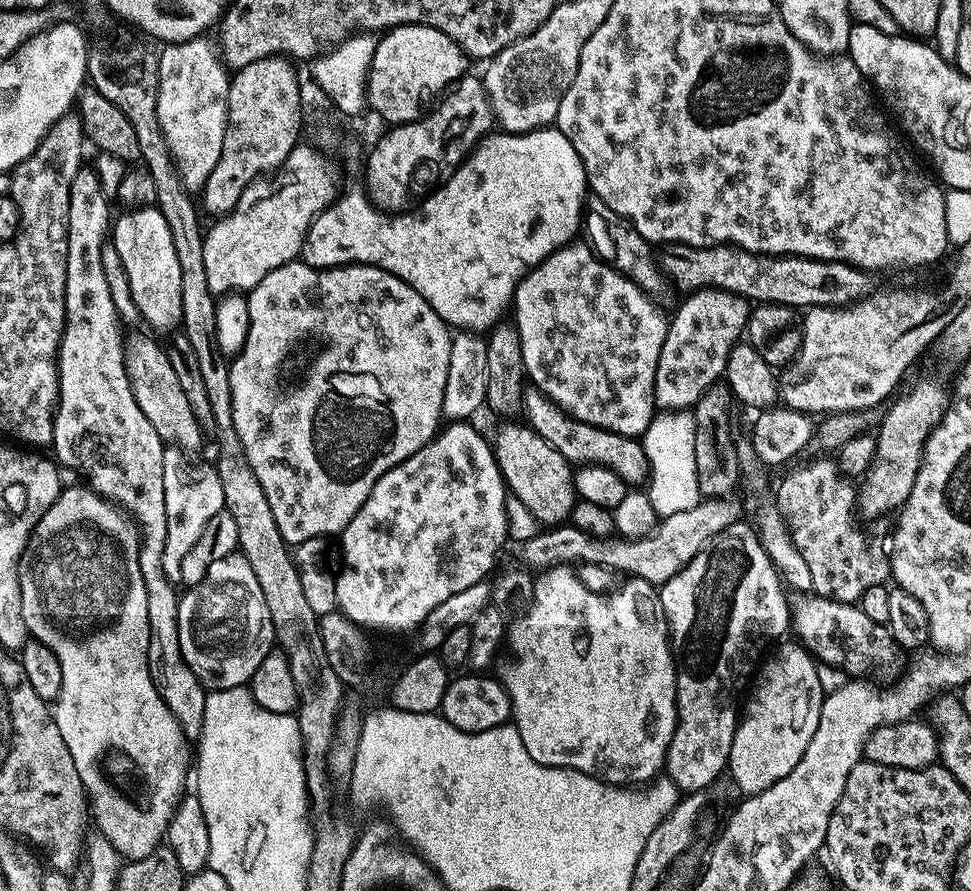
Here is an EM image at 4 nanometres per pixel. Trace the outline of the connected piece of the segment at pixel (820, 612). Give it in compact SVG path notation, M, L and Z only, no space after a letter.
M796 594L791 597L790 600L790 628L794 633L796 631L795 639L799 641L799 643L803 644L805 648L808 649L809 652L812 653L813 657L821 665L831 666L833 668L843 668L845 672L848 673L849 677L852 678L864 678L869 674L868 668L888 668L892 663L896 660L896 652L898 653L898 645L895 638L892 636L892 633L888 631L887 627L883 624L879 624L878 622L874 622L874 618L866 618L866 614L860 607L856 604L847 604L846 602L840 602L838 600L831 600L830 598L826 598L825 596L817 596L815 594Z

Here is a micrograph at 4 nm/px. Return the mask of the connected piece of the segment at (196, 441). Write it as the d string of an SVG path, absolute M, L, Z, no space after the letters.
M129 331L124 338L124 365L134 402L138 402L142 414L150 418L150 426L158 430L161 440L181 444L184 448L196 448L200 444L202 433L194 418L194 410L190 410L190 402L186 402L186 394L170 366L168 349L152 337L155 335L151 331L143 331Z

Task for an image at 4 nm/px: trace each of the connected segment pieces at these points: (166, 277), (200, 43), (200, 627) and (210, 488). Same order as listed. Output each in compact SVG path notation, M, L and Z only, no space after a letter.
M153 206L150 208L134 208L125 211L124 216L115 217L114 223L110 228L110 242L118 250L118 254L122 257L122 266L126 266L126 278L130 278L130 294L134 298L134 304L140 312L140 320L143 321L149 329L156 328L172 328L168 330L176 330L181 327L180 319L182 318L182 270L178 267L178 254L174 254L174 238L170 238L170 226L166 226L166 218L162 218L159 208Z
M197 38L183 40L177 44L164 44L158 52L160 62L160 85L158 86L158 126L162 126L162 134L166 138L166 146L172 155L172 161L180 175L180 181L189 193L201 191L210 178L210 170L218 166L218 158L222 154L222 138L228 125L228 85L230 72L217 49L207 44L207 39Z
M239 551L210 565L206 570L206 578L202 582L191 585L188 592L178 600L178 642L182 646L182 658L190 670L208 690L226 690L227 688L243 688L251 681L254 670L262 666L262 658L274 651L276 635L274 622L270 622L270 610L266 606L266 598L262 594L262 586L258 586L258 577L254 574L250 562L241 556Z
M215 463L172 464L164 466L164 489L166 490L166 550L162 550L162 568L166 574L176 578L180 575L182 558L198 540L206 522L214 514L224 511L222 482L216 473Z

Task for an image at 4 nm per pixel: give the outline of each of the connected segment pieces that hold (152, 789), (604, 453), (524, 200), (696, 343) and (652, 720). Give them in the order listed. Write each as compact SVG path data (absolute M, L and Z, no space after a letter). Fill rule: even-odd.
M81 486L81 488L65 487L59 498L50 506L50 510L46 510L46 514L42 514L42 518L36 524L24 552L20 555L20 565L18 566L18 582L22 586L22 618L26 618L28 635L31 639L40 640L46 646L50 646L50 650L54 650L54 654L62 666L62 690L54 701L54 715L58 730L62 733L62 742L66 742L66 750L70 750L70 758L74 758L74 767L78 769L78 778L82 778L82 786L90 801L91 819L94 824L96 820L97 826L100 827L99 835L114 845L121 857L127 858L129 861L146 858L156 848L161 847L168 831L170 818L185 795L184 783L187 780L189 783L190 765L194 760L193 753L188 753L189 737L185 736L182 726L178 726L178 718L174 718L174 714L170 714L166 702L162 702L162 698L150 678L148 647L150 646L152 631L150 630L150 618L146 614L146 582L142 582L142 570L138 562L140 538L141 535L135 523L115 504L105 500L104 497L87 486ZM111 748L116 752L121 752L124 756L129 756L133 766L140 771L140 776L144 779L145 786L148 787L148 801L145 802L144 808L138 801L131 800L126 793L119 792L104 777L104 768L100 765L100 759Z
M535 386L525 387L522 412L525 417L528 415L527 427L533 428L546 442L550 442L550 446L554 446L554 450L558 450L558 454L562 454L569 464L601 464L604 468L614 470L614 474L618 474L618 478L625 480L629 486L640 486L647 481L649 471L646 450L637 437L623 436L582 422L553 404L552 399Z
M555 126L547 128L538 128L534 132L521 132L513 134L503 130L493 131L484 137L464 160L463 164L453 172L449 180L443 181L431 194L425 195L419 201L420 208L413 207L411 210L405 210L399 214L389 214L380 211L363 191L348 192L337 195L333 204L331 204L321 216L316 217L316 221L308 227L308 233L304 236L304 247L302 249L302 260L305 264L313 266L343 266L345 264L375 264L382 270L402 278L430 306L440 317L444 319L445 324L456 330L467 330L469 333L484 334L496 327L505 319L504 311L509 311L516 295L516 288L520 285L525 275L537 268L543 260L550 254L554 254L559 248L566 244L573 243L577 239L576 231L582 228L582 213L586 208L586 189L588 188L588 176L584 172L582 162L570 146L570 138L562 134L560 129Z
M700 288L684 300L669 321L655 371L655 400L662 410L693 407L705 389L719 381L730 350L745 335L752 309L744 296L722 288Z
M557 566L543 569L535 577L532 586L532 603L523 609L522 614L511 621L506 632L506 648L512 651L512 661L504 668L502 683L508 691L512 703L511 723L516 725L518 734L522 734L522 742L526 746L526 754L534 758L534 762L545 764L551 768L573 768L585 772L587 776L598 776L608 784L621 786L640 786L651 782L661 775L664 759L668 753L670 738L676 729L676 661L672 658L672 646L668 639L668 623L662 610L662 602L657 585L645 580L635 579L624 582L617 592L603 596L592 588L587 588L568 566Z

